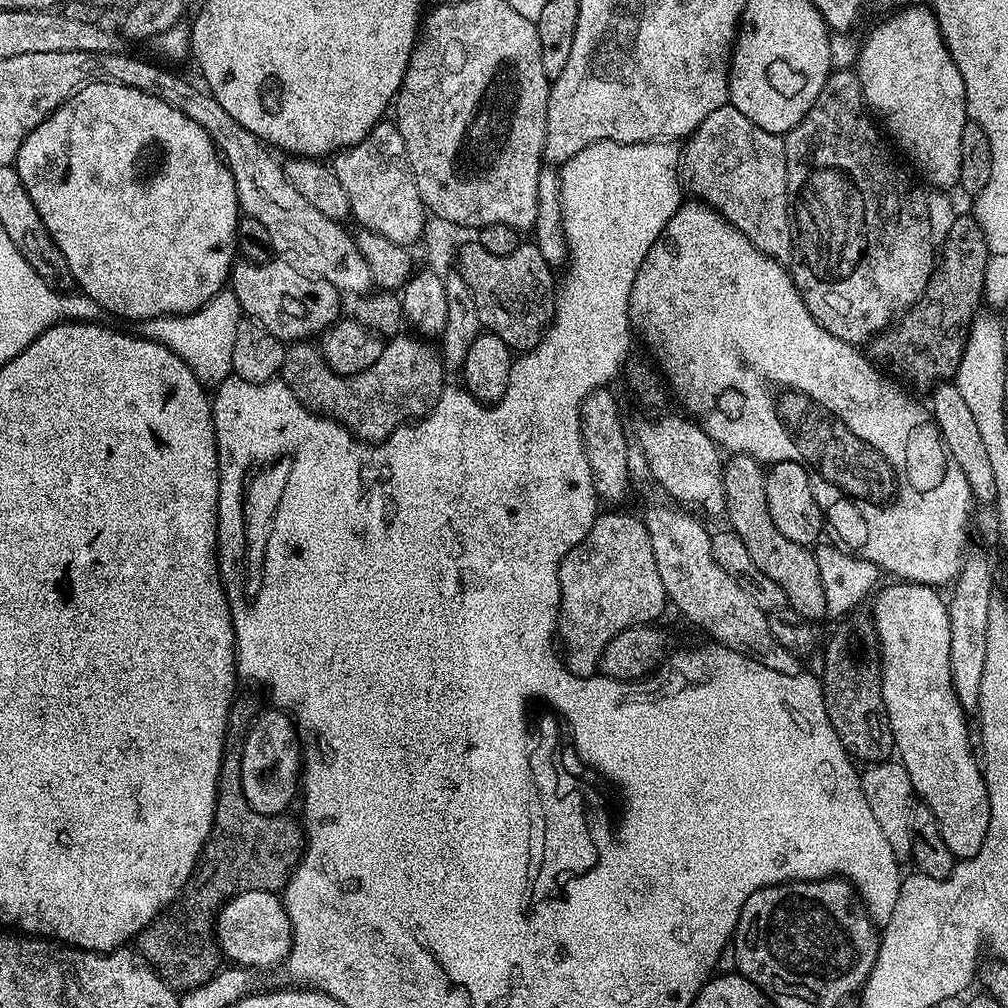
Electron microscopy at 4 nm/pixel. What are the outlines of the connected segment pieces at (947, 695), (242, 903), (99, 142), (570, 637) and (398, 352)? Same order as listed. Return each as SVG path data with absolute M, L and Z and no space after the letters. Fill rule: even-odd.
M880 612L876 637L880 639L880 681L886 702L886 714L892 731L892 743L899 763L910 774L913 793L924 799L923 807L938 822L946 846L957 861L969 860L982 842L990 826L990 798L981 765L972 757L974 740L968 737L966 711L955 694L951 678L950 620L948 612Z
M239 892L216 913L214 917L214 935L221 953L227 959L229 956L233 965L244 970L272 968L275 964L283 965L287 961L289 950L292 948L292 923L287 910L284 908L284 900L275 892Z
M88 82L52 111L51 116L28 133L22 142L14 161L14 167L30 202L38 210L46 230L52 236L52 241L64 255L67 275L76 279L76 284L97 304L116 316L125 316L128 320L139 322L152 320L155 316L185 316L187 312L196 312L203 304L208 303L217 292L225 287L229 279L234 257L238 252L238 233L242 209L234 186L234 178L228 165L224 163L216 143L210 134L194 122L182 110L160 99L159 95L142 88L131 88L119 82L96 84Z
M624 512L597 515L586 538L560 563L558 636L564 639L564 667L575 676L595 676L606 642L636 624L651 625L666 605L662 580L643 519Z
M401 334L391 337L385 343L377 362L353 376L340 376L333 372L315 343L291 343L284 351L279 375L292 390L295 398L312 412L331 417L345 426L357 440L379 442L385 440L395 428L409 423L409 420L419 419L433 407L444 388L442 368L444 369L444 364L435 347L433 350L426 343L407 334Z

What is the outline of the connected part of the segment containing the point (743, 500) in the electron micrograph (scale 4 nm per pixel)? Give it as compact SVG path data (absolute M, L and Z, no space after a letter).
M732 454L723 461L724 512L731 531L742 538L754 566L774 582L782 586L788 599L787 607L809 618L823 617L826 613L826 598L823 594L822 578L819 577L818 562L815 555L805 545L790 542L770 518L770 506L766 506L766 472L756 456Z

